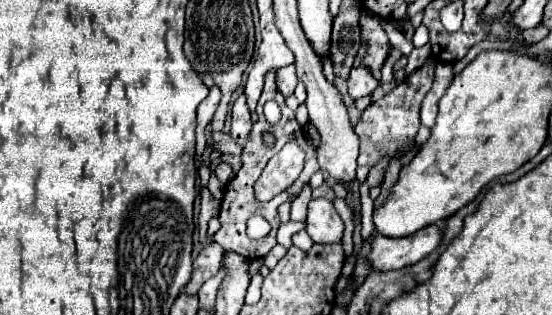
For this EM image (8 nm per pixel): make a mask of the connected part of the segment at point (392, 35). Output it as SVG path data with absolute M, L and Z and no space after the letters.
M379 17L379 19L383 29L387 33L391 45L398 47L405 56L409 56L409 54L411 54L411 50L413 50L413 42L406 40L404 35L395 29L391 21L381 17Z

